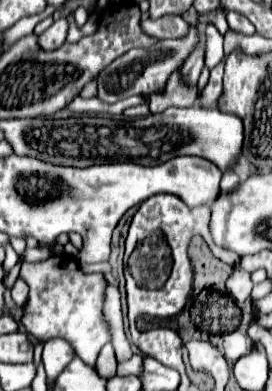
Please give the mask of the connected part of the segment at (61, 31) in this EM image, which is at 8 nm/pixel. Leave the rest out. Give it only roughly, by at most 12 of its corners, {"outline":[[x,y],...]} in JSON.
{"outline":[[68,19],[54,21],[42,35],[42,49],[56,49],[66,41]]}

